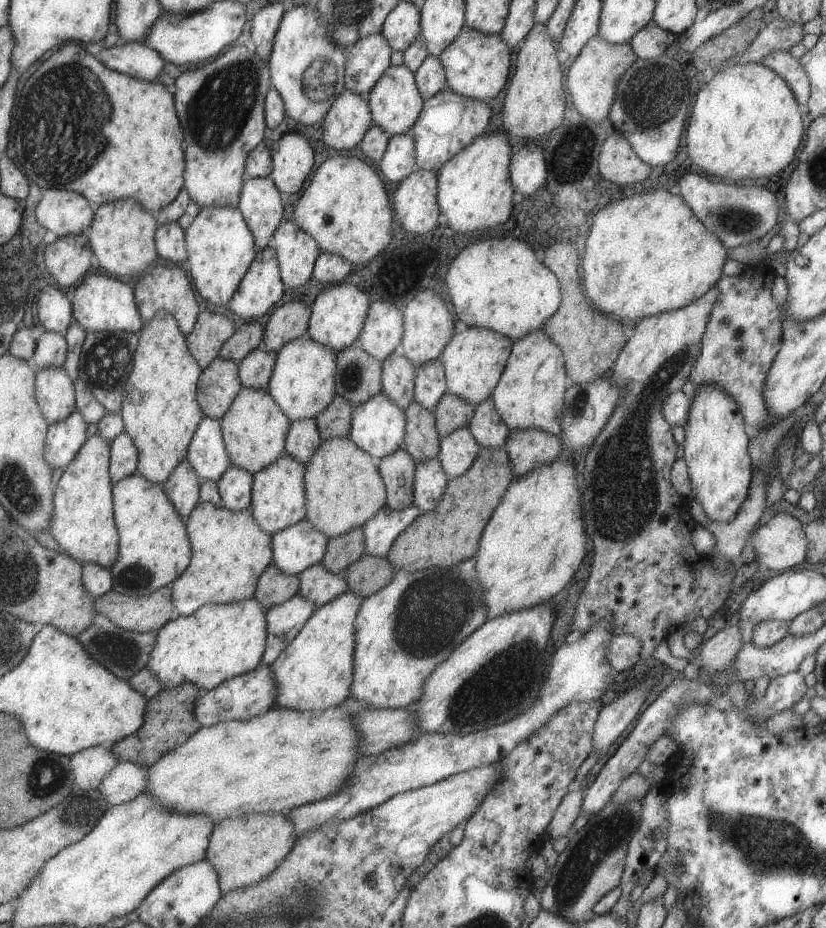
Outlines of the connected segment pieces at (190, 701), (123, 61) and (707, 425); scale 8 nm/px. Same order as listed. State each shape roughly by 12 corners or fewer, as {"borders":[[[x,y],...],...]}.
{"borders":[[[194,683],[147,699],[143,725],[110,746],[145,767],[202,727]],[[143,41],[118,43],[98,58],[111,70],[158,82],[166,60]],[[698,387],[684,430],[693,499],[730,522],[753,478],[740,408]]]}

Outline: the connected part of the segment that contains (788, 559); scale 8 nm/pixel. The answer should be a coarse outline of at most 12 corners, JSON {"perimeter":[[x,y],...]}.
{"perimeter":[[780,512],[753,531],[761,569],[803,563],[808,538],[800,520]]}

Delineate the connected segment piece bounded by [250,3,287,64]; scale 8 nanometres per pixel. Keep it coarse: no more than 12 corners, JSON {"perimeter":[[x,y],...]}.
{"perimeter":[[268,4],[252,18],[250,36],[269,64],[287,4]]}

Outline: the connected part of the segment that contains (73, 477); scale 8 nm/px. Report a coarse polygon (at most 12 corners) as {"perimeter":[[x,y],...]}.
{"perimeter":[[98,433],[65,466],[49,528],[62,552],[118,560],[110,443]]}

